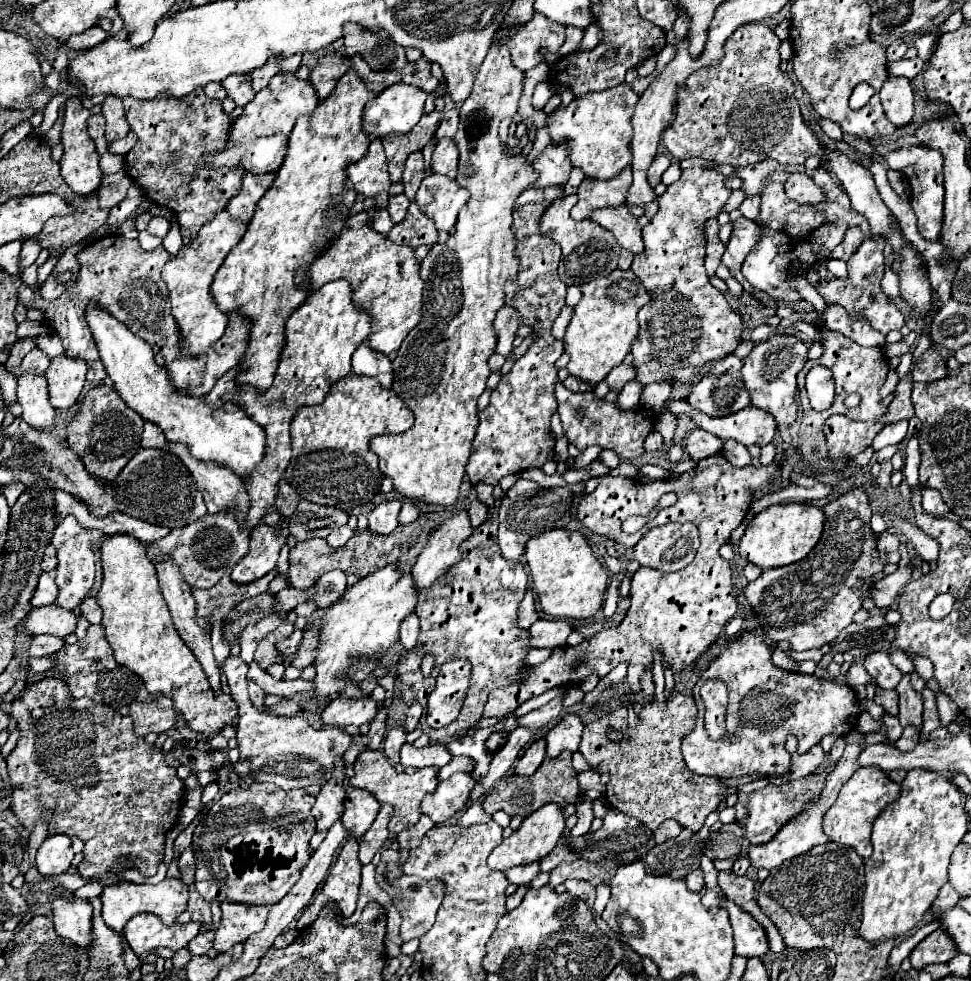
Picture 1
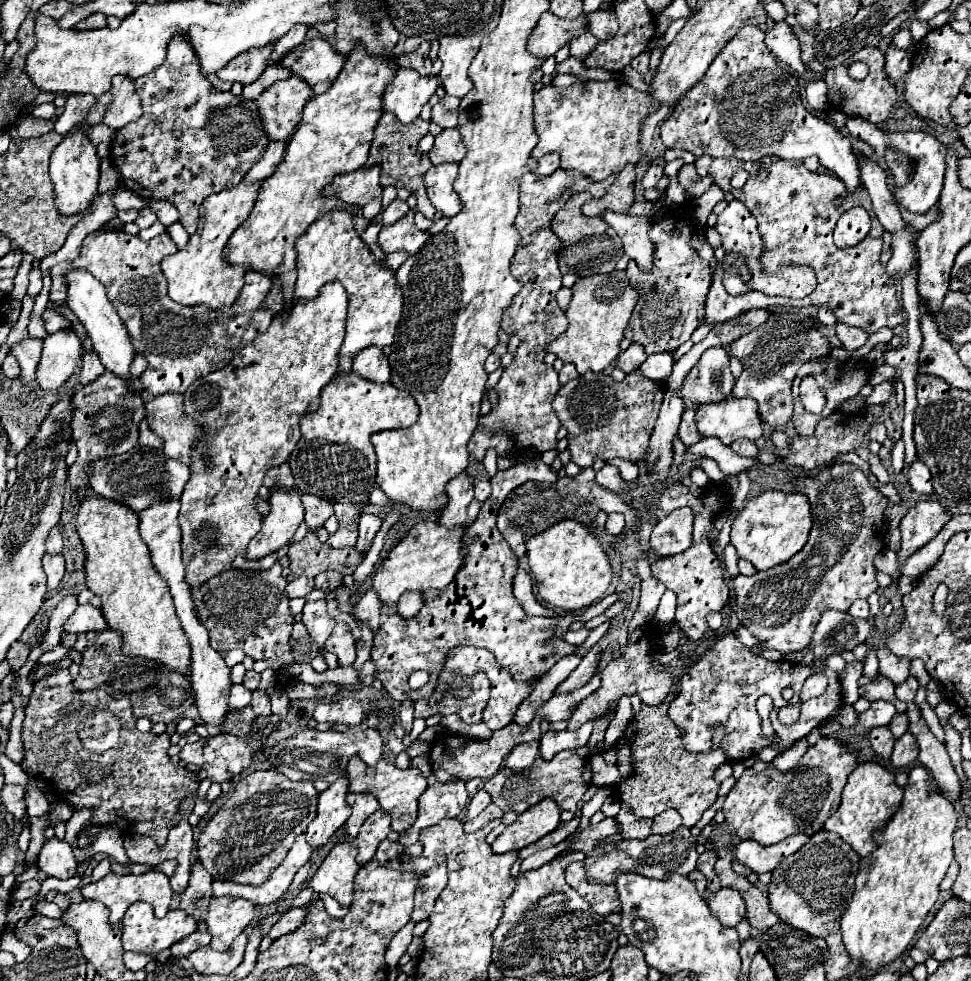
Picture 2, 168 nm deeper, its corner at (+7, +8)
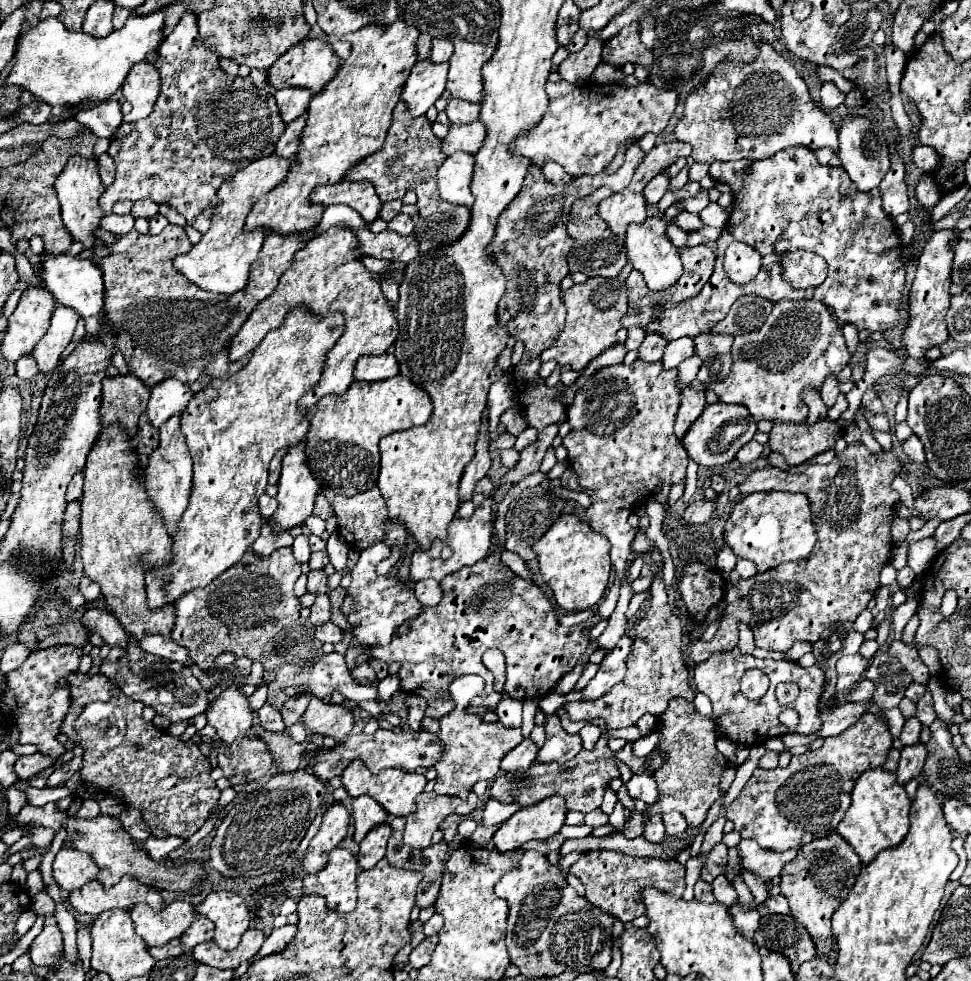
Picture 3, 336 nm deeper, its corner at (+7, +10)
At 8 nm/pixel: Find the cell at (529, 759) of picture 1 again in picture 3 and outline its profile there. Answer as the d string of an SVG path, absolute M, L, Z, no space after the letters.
M526 738L524 742L520 742L520 746L516 746L502 758L502 770L510 774L524 774L532 766L536 754L538 746L530 738Z

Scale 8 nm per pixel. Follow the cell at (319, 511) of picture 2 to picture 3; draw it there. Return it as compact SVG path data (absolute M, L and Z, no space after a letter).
M318 494L318 500L316 500L316 506L314 506L314 516L322 518L322 520L328 520L334 516L334 510L332 510L332 504L326 500L324 494Z

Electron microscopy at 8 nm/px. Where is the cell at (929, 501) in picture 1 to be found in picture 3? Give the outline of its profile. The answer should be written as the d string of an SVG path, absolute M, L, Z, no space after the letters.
M912 434L902 446L904 446L906 456L908 456L912 462L916 462L916 464L924 464L924 462L926 462L926 460L924 460L924 446L922 446L922 442L920 442L920 438L918 438L916 434Z

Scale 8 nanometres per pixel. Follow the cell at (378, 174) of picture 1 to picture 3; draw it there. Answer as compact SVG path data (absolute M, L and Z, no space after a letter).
M338 182L332 186L316 186L308 198L312 204L346 204L352 206L360 216L366 220L366 224L374 222L378 218L378 212L382 208L382 202L378 194L374 192L374 186L368 182Z

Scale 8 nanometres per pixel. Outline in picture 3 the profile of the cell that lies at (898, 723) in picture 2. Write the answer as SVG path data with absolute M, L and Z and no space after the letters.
M916 716L906 720L906 724L902 728L902 734L900 734L900 742L904 746L912 746L912 744L920 742L920 730L922 730L922 724L920 724L920 720Z

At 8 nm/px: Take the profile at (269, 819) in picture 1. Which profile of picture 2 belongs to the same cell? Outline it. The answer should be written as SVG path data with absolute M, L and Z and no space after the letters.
M276 770L246 774L228 792L220 810L202 822L198 834L198 860L208 868L212 880L260 886L282 864L294 838L306 830L316 816L318 792L312 782L292 782Z

